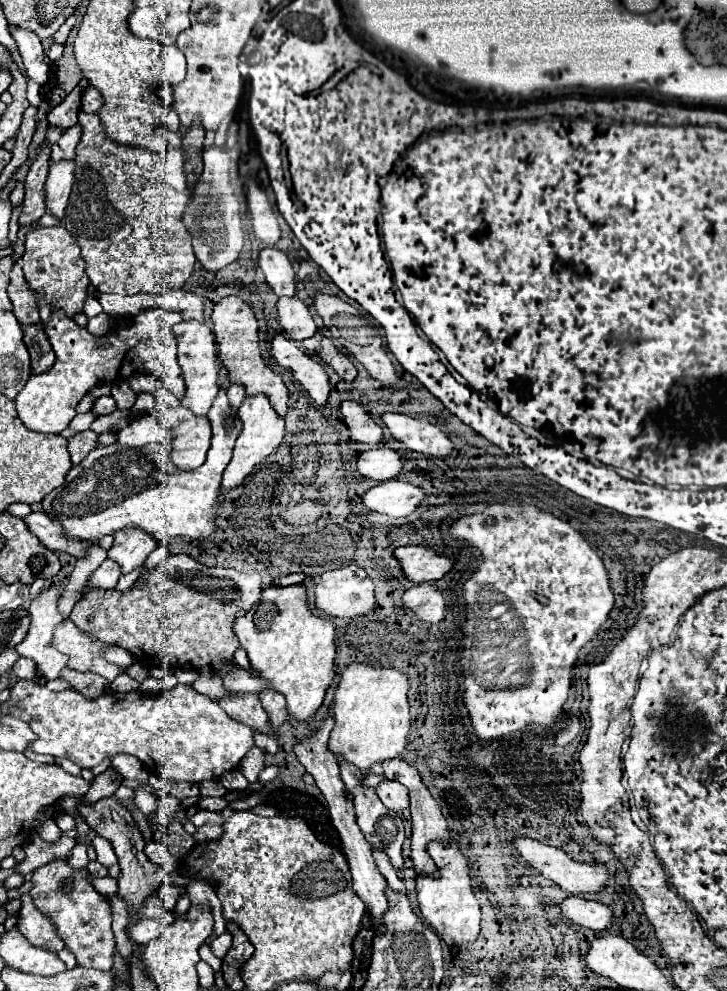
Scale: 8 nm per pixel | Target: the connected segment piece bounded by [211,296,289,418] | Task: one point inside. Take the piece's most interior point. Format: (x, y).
(235, 327)

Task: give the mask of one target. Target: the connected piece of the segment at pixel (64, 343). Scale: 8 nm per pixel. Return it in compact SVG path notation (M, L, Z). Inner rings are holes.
M19 260L15 262L11 270L7 294L9 294L9 300L13 302L13 314L19 320L19 324L21 326L41 324L55 352L55 364L51 366L51 370L31 376L23 392L15 398L15 406L25 428L33 432L47 432L47 434L63 432L67 424L71 422L71 418L77 414L75 412L77 402L95 384L101 384L101 382L113 384L119 380L127 380L135 372L155 374L165 384L165 388L173 392L177 398L183 396L185 392L183 372L177 364L175 336L171 332L173 324L183 320L181 312L169 312L163 308L147 308L139 312L137 316L125 318L121 330L109 330L103 336L93 336L87 328L77 326L73 318L69 318L65 312L61 312L61 308L53 304L51 320L43 324L39 316L39 298L35 298L35 292L29 288L29 282L23 274Z

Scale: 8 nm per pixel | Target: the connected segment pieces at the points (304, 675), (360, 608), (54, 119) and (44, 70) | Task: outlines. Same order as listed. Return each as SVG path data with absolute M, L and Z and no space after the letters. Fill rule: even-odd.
M303 584L265 588L259 602L233 628L241 648L247 652L251 670L261 680L267 680L271 690L285 696L287 712L297 722L309 722L335 676L335 624L309 610Z
M355 564L321 574L315 586L315 606L329 618L355 618L375 606L373 582Z
M85 78L81 80L81 84L59 106L55 106L47 114L49 128L59 128L61 132L65 132L67 128L77 124L77 112L79 112L79 106L81 106L81 92L83 92L83 88L87 88L87 80Z
M9 28L9 32L17 42L27 76L31 80L35 80L39 86L45 86L51 80L53 70L51 70L51 64L45 62L45 52L43 52L41 40L33 32L25 32L19 28Z

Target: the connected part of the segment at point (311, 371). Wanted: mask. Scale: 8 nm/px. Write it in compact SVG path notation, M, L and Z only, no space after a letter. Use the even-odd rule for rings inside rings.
M275 334L273 342L271 342L271 352L273 352L273 358L277 360L277 364L291 370L293 378L305 388L305 392L317 404L325 404L331 386L329 386L327 372L323 370L323 366L317 360L307 356L303 350L299 350L295 346L293 340L283 338L281 334Z

